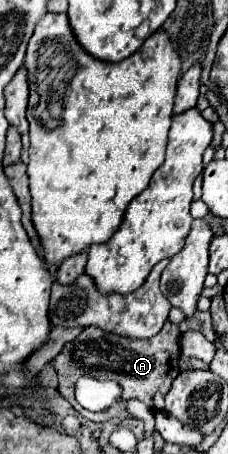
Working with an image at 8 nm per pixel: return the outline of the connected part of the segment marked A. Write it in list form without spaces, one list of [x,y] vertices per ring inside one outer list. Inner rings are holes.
[[[166,322],[162,326],[162,330],[148,340],[140,340],[140,338],[130,340],[124,336],[104,332],[100,328],[86,328],[78,338],[74,338],[72,342],[68,342],[64,346],[64,350],[54,358],[52,364],[54,364],[58,378],[60,378],[58,392],[84,418],[102,424],[110,418],[134,418],[126,410],[126,400],[132,400],[132,398],[142,400],[152,412],[162,412],[164,410],[164,396],[166,396],[172,380],[180,374],[178,360],[180,360],[180,330],[178,330],[178,324]],[[80,376],[90,376],[96,380],[116,380],[122,386],[120,402],[116,402],[110,410],[106,410],[102,414],[94,414],[94,412],[88,412],[88,410],[76,406],[74,382]]]

